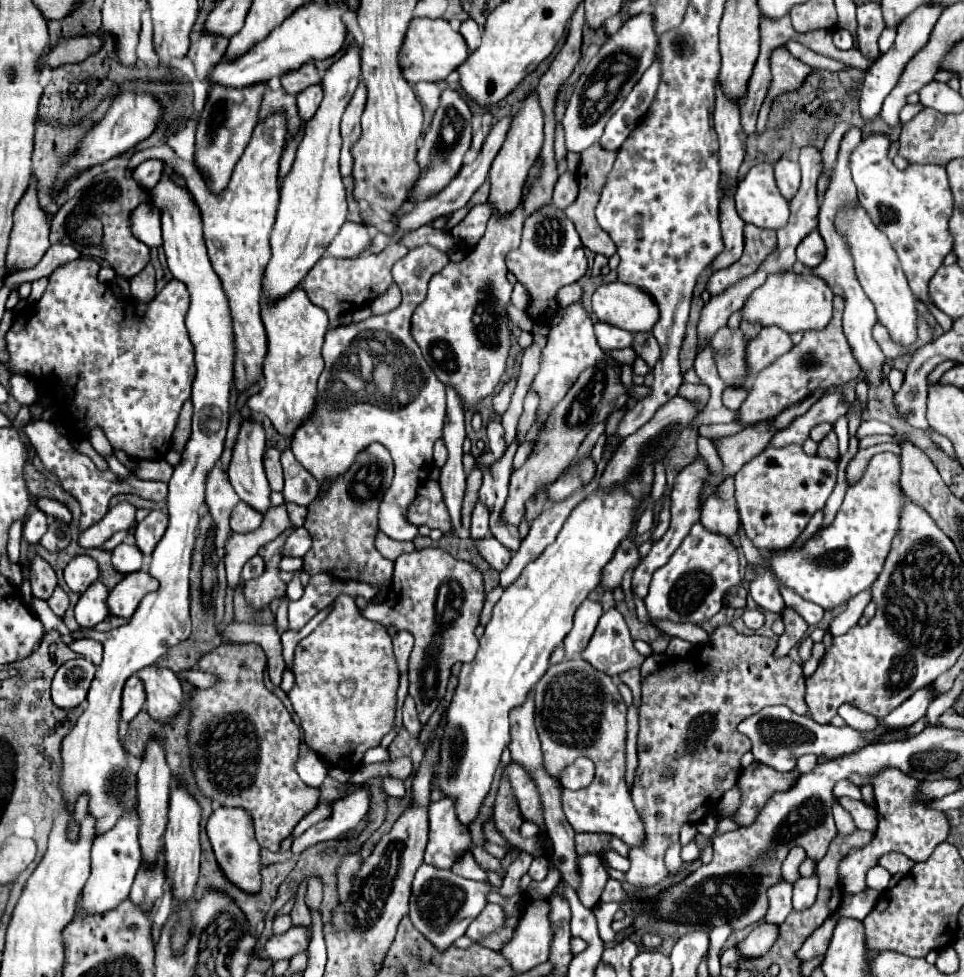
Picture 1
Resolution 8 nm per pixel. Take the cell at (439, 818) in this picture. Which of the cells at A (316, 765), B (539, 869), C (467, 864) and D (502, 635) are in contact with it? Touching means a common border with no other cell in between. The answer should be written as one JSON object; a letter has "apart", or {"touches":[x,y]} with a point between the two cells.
{"A":"apart","B":"apart","C":{"touches":[458,856]},"D":{"touches":[457,813]}}

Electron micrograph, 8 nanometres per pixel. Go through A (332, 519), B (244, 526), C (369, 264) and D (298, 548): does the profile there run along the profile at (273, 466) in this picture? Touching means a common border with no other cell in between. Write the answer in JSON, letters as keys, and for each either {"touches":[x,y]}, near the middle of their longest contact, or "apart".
{"A":"apart","B":"apart","C":"apart","D":"apart"}

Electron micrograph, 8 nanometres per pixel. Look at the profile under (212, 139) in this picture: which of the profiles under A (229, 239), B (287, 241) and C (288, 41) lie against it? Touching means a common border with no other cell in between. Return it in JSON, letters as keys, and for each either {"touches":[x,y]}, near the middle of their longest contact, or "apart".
{"A":{"touches":[231,172]},"B":"apart","C":{"touches":[237,88]}}

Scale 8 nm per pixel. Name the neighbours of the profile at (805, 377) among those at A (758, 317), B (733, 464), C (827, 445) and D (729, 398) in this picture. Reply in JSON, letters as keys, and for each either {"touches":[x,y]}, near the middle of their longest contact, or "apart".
{"A":{"touches":[829,320]},"B":{"touches":[759,421]},"C":"apart","D":{"touches":[743,400]}}

